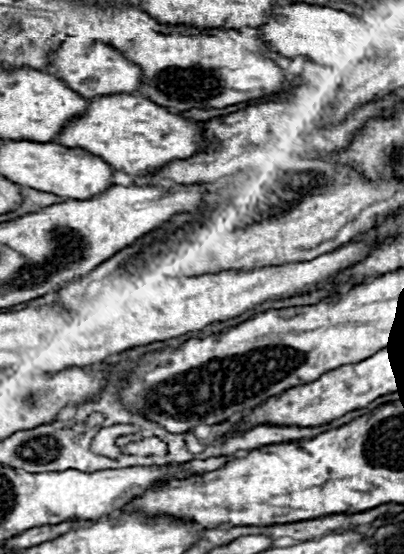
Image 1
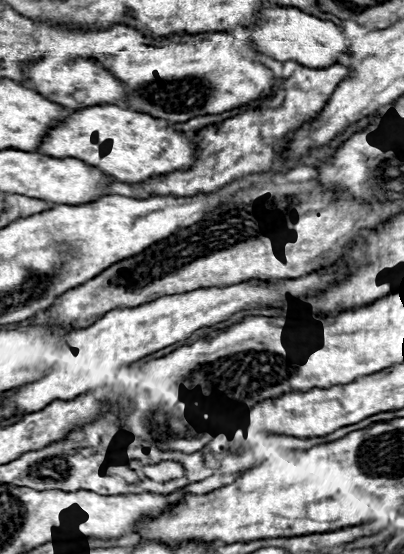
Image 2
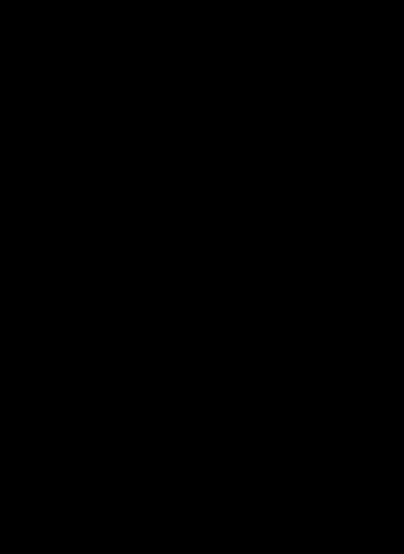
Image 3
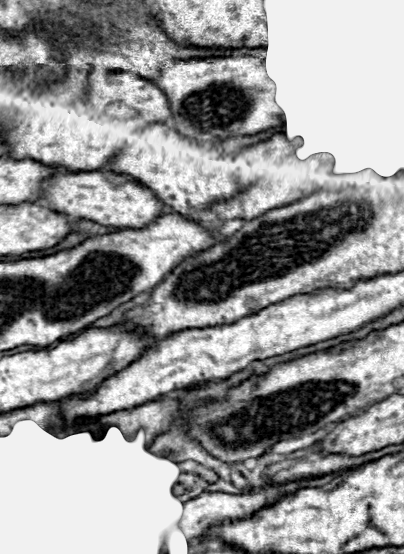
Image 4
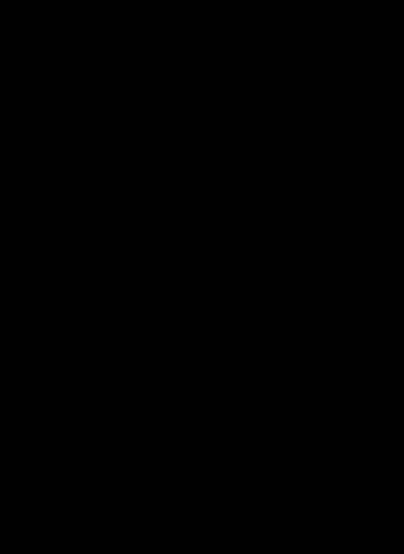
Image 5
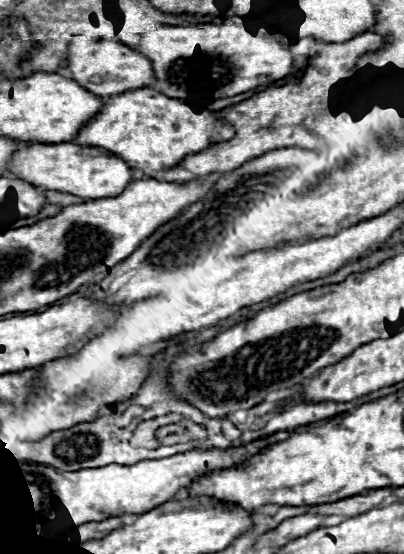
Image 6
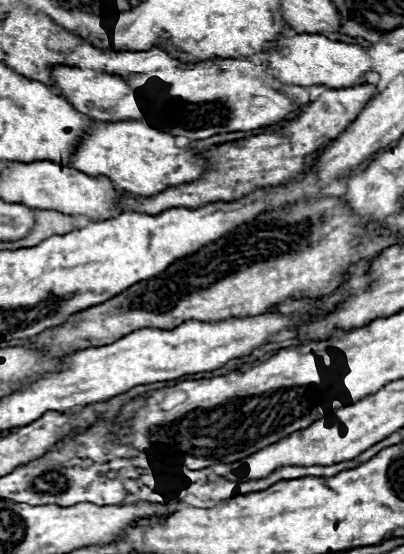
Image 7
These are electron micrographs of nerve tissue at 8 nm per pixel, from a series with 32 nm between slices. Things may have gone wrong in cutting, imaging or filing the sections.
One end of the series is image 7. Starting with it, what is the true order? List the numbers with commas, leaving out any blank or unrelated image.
7, 2, 1, 6, 4

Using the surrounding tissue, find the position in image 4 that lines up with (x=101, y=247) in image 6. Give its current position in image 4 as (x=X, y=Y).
(x=120, y=278)

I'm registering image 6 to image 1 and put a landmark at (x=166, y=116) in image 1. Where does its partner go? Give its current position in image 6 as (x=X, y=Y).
(x=176, y=108)

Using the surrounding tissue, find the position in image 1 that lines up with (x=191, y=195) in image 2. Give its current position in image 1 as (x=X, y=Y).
(x=190, y=181)

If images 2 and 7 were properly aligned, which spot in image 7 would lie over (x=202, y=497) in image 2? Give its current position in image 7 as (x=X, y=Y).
(x=201, y=511)

